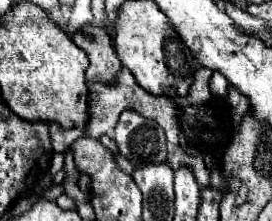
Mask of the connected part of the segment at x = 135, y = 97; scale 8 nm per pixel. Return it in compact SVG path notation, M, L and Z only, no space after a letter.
M122 67L118 73L118 81L114 81L114 85L102 85L102 83L88 83L90 89L90 125L86 127L86 135L92 139L98 139L106 133L112 133L114 125L118 123L118 117L124 109L134 109L138 113L142 113L148 119L154 119L158 125L162 125L162 129L166 131L168 141L178 141L178 133L180 133L180 121L176 119L176 103L168 97L154 97L150 93L146 93L136 79L132 77L132 73Z

